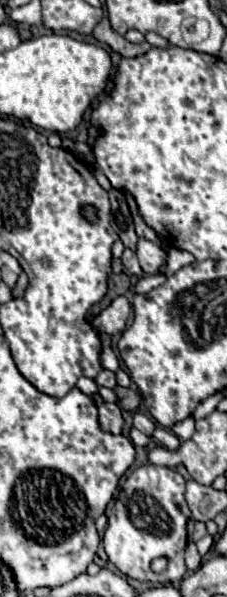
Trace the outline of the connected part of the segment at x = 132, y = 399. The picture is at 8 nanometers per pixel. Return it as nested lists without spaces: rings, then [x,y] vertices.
[[[115,387],[113,389],[115,395],[117,395],[117,405],[123,409],[123,411],[135,411],[141,403],[141,395],[135,393],[133,389],[123,389],[123,387]]]

